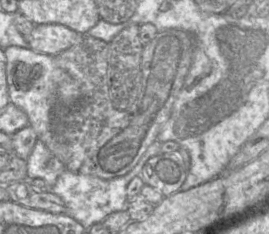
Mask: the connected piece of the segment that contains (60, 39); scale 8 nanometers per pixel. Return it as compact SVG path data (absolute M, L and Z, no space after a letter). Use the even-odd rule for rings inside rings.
M36 24L29 35L23 35L32 50L50 56L78 44L83 35L62 24Z

